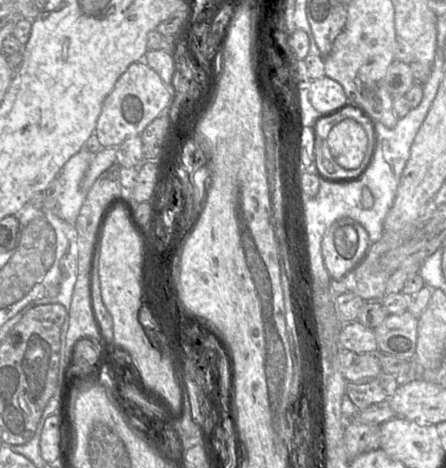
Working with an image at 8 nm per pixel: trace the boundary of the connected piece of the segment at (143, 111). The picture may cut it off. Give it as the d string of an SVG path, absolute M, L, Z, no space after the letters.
M132 63L119 77L102 104L95 128L95 134L102 147L119 147L128 138L140 136L160 115L169 100L170 93L157 73L146 63Z

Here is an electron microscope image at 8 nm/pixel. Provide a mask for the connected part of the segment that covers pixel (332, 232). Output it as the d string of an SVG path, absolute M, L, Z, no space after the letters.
M342 218L325 232L321 252L332 279L342 279L366 256L371 245L368 232L357 221Z

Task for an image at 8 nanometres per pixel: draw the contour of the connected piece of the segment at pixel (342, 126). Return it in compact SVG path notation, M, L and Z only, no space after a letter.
M344 119L338 124L336 124L329 132L327 137L327 144L330 150L330 153L334 161L344 170L355 170L362 163L362 167L358 172L365 166L369 159L369 151L367 151L367 136L363 127L353 119Z

